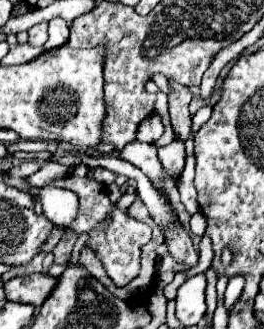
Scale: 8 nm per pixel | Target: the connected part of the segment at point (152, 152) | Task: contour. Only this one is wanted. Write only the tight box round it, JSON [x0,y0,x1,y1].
[119,139,167,199]

